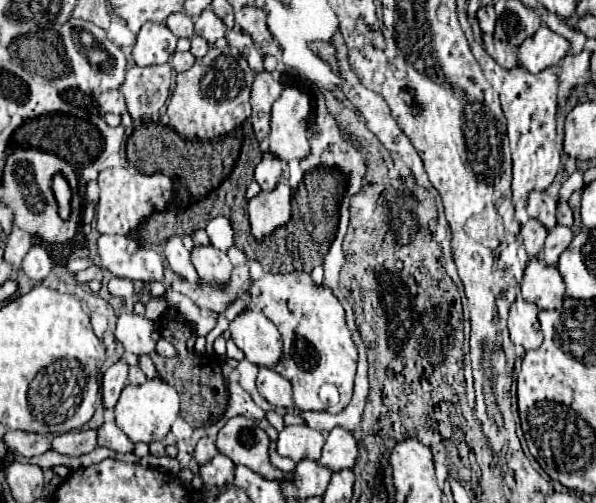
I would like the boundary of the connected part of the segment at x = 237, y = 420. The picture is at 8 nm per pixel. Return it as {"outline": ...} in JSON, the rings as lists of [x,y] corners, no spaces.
{"outline":[[[232,417],[218,433],[216,447],[220,453],[230,457],[236,465],[244,465],[266,479],[286,479],[288,473],[276,469],[268,457],[268,435],[248,417]]]}

